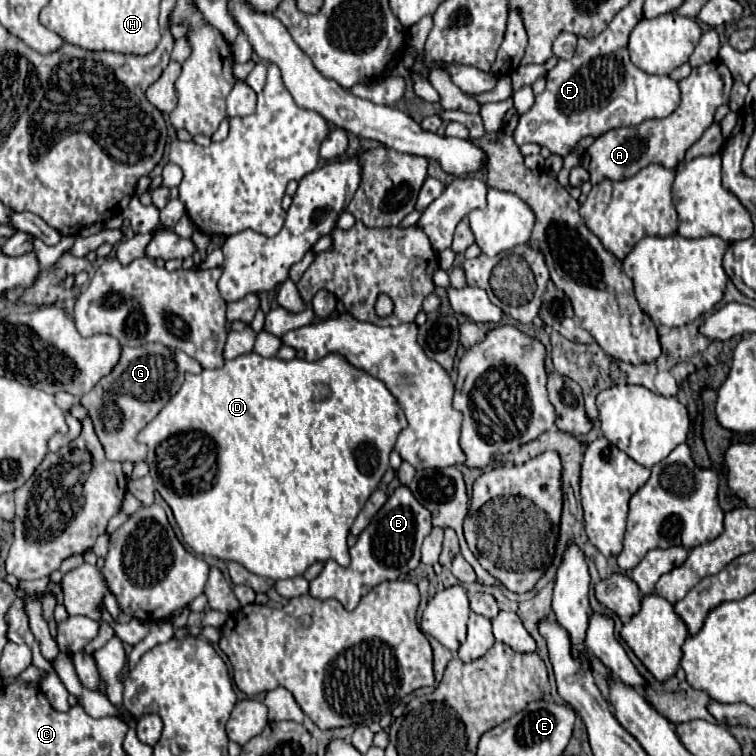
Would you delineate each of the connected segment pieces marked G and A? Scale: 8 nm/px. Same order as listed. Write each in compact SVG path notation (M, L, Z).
M145 344L137 348L123 346L121 360L113 368L113 372L101 378L97 386L81 398L81 404L89 410L93 418L95 432L109 460L117 462L145 460L147 448L145 444L139 444L135 436L161 412L167 400L179 392L181 384L185 382L187 370L199 374L203 368L197 360L193 360L181 350L173 350L163 344Z
M713 60L709 64L693 68L691 76L679 82L681 88L681 104L677 110L661 120L645 120L633 128L615 128L597 138L583 154L583 166L591 174L591 184L599 184L601 180L623 180L637 174L641 168L649 164L661 164L665 168L677 168L677 164L685 158L685 152L691 144L695 144L701 134L713 124L715 110L729 100L729 92L733 86L733 78L729 68L721 60Z

